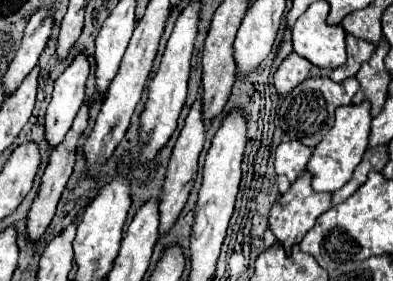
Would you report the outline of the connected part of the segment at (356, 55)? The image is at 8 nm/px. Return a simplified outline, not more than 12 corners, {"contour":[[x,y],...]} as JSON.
{"contour":[[346,36],[348,60],[330,74],[334,82],[356,76],[376,48],[366,40]]}

